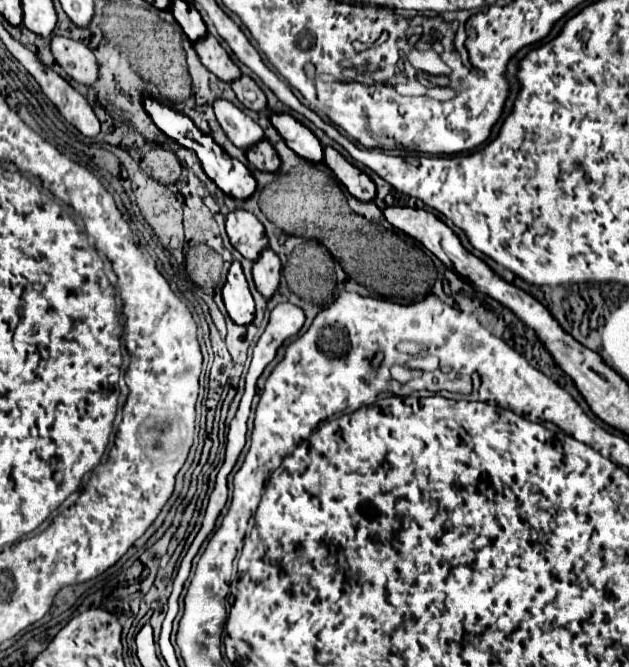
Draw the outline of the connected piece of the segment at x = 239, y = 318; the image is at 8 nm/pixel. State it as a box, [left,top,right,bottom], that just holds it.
[222,261,254,325]

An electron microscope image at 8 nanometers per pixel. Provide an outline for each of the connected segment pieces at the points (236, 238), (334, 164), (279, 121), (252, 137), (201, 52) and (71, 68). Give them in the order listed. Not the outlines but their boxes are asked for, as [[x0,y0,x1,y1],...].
[[226,209,268,261],[324,147,376,201],[270,113,322,163],[214,99,264,149],[192,35,240,83],[52,37,98,85]]

